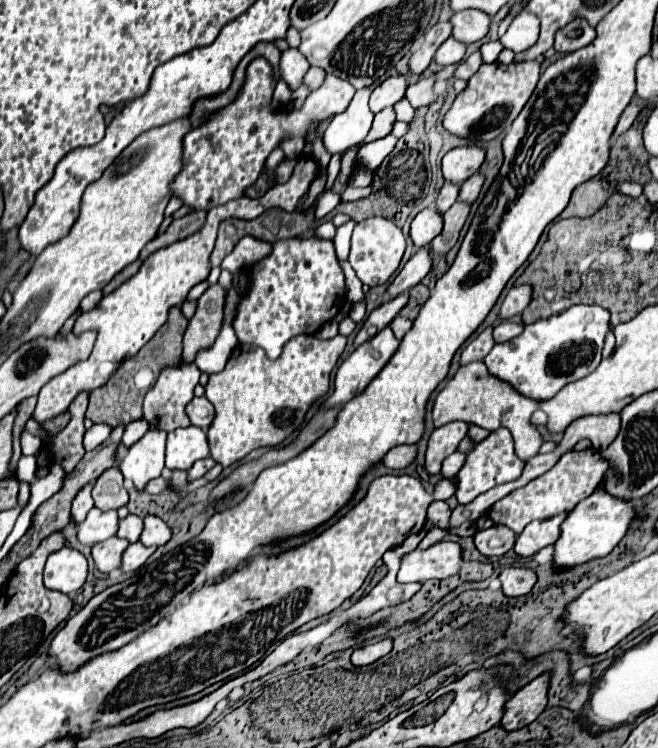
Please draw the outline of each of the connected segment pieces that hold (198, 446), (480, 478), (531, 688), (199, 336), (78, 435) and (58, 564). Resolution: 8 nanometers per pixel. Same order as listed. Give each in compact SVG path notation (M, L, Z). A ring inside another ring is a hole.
M188 426L172 430L166 440L166 468L190 470L196 460L208 458L208 438L202 428Z
M499 428L491 432L482 444L484 446L476 446L468 454L464 468L458 472L458 490L456 490L458 504L470 504L470 500L474 500L478 494L494 488L498 484L516 480L520 476L520 472L524 470L524 462L514 454L514 440L508 429Z
M548 674L538 676L522 690L518 690L506 704L500 726L508 732L524 728L528 722L534 722L546 708L546 692L548 692Z
M220 284L210 286L198 298L198 310L188 324L184 334L184 362L190 364L196 360L200 350L206 350L214 344L222 322L224 322L224 300L226 290Z
M80 392L74 402L70 404L70 422L68 426L50 442L50 460L58 462L66 472L72 472L72 468L82 460L84 448L82 448L82 438L84 438L84 412L88 406L89 393Z
M64 546L62 552L54 552L48 558L44 568L44 586L72 596L84 586L86 576L88 576L86 558L78 550Z

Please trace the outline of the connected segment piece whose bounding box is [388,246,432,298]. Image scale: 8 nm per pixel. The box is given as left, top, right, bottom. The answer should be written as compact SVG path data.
M422 246L416 250L416 254L412 254L412 258L404 264L402 272L394 278L394 282L390 284L388 292L390 296L398 296L410 288L414 288L416 284L420 284L420 280L432 270L432 254L430 254L430 246Z

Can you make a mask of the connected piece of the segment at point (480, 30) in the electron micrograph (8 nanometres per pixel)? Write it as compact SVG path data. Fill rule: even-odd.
M462 10L452 16L454 32L452 36L464 44L472 44L482 40L490 28L490 16L480 10Z

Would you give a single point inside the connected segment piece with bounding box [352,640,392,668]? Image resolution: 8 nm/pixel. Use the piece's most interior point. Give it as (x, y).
(369, 654)

